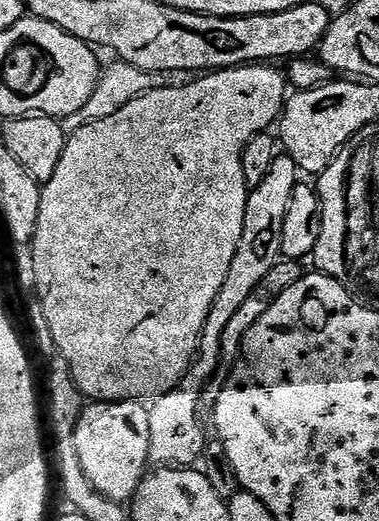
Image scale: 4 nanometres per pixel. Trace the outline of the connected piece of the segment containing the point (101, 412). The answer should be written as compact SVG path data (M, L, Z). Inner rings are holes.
M101 401L84 408L75 431L81 468L90 483L109 500L127 503L149 469L148 406L141 401Z

